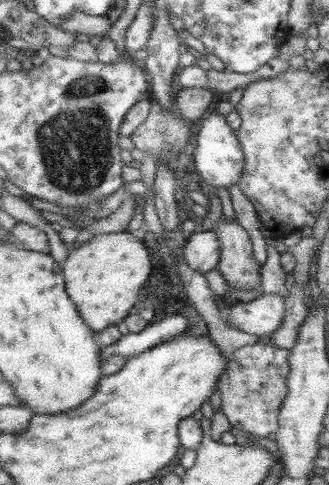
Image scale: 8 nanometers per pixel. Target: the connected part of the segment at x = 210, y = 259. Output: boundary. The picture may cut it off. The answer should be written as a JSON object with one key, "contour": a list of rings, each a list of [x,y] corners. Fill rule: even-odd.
{"contour":[[[196,232],[185,241],[182,255],[188,268],[204,274],[217,266],[220,248],[218,248],[218,237],[214,232]]]}

